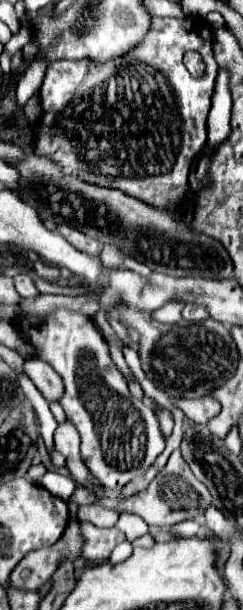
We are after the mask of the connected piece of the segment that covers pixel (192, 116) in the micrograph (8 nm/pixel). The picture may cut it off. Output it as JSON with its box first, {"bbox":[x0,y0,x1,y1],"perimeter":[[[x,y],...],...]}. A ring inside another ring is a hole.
{"bbox":[36,17,218,211],"perimeter":[[[152,17],[152,29],[146,33],[144,41],[124,57],[106,61],[104,65],[96,65],[94,61],[52,61],[40,87],[44,115],[38,129],[40,135],[36,137],[36,153],[50,157],[68,175],[94,185],[116,185],[116,189],[126,189],[130,197],[172,211],[184,199],[192,161],[206,145],[206,117],[216,73],[218,65],[212,55],[212,31],[196,17]],[[190,49],[198,51],[204,59],[204,79],[172,79],[176,77],[174,73],[184,73],[182,55]],[[138,55],[146,61],[146,71],[152,75],[150,79],[138,79]],[[98,143],[108,149],[98,149]]]}

